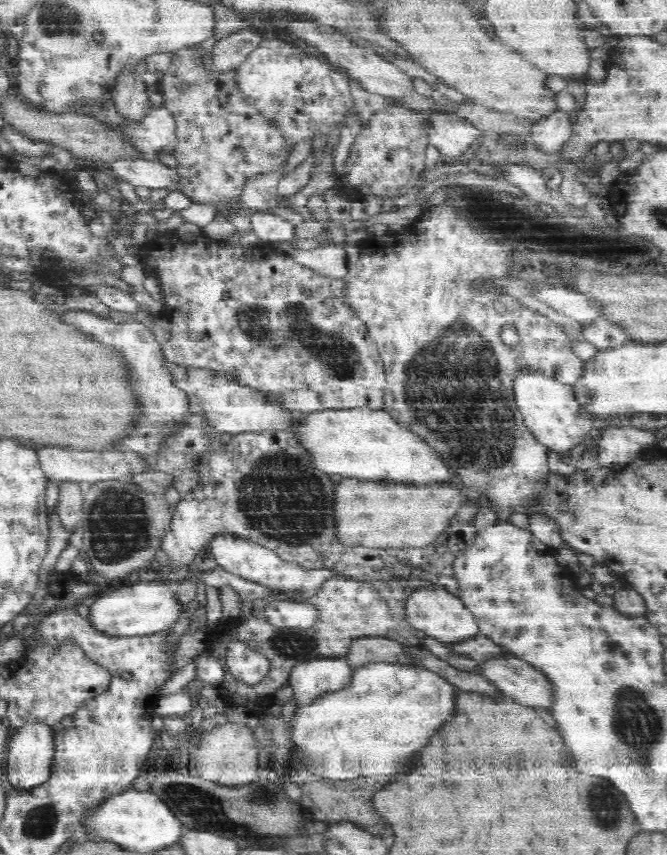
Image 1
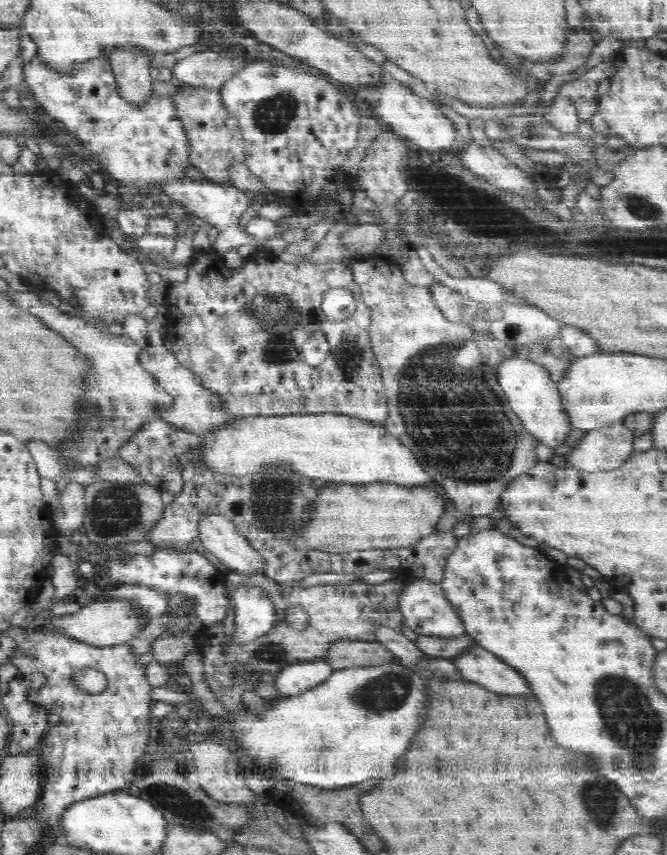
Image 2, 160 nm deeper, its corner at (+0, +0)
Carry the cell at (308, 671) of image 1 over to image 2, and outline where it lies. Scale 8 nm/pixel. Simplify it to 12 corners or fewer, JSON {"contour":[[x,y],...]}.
{"contour":[[325,658],[289,664],[275,678],[282,697],[300,697],[328,681]]}

